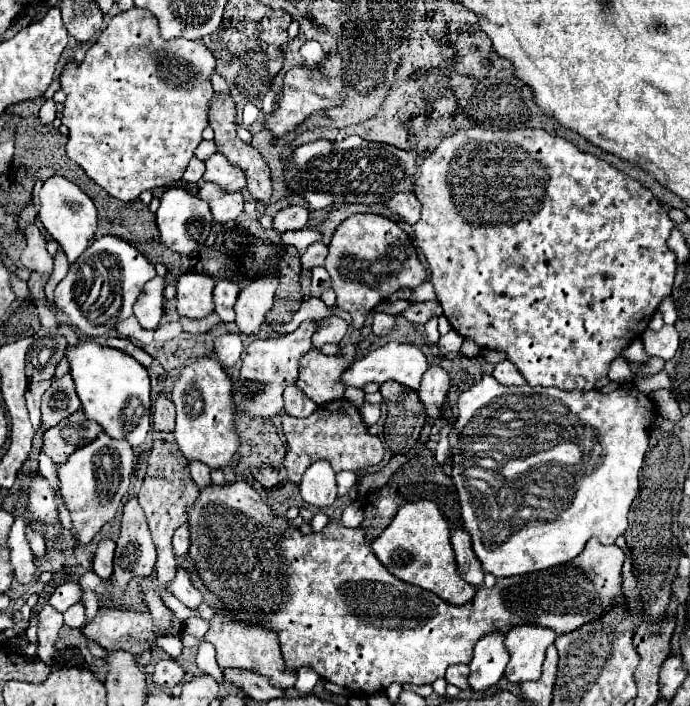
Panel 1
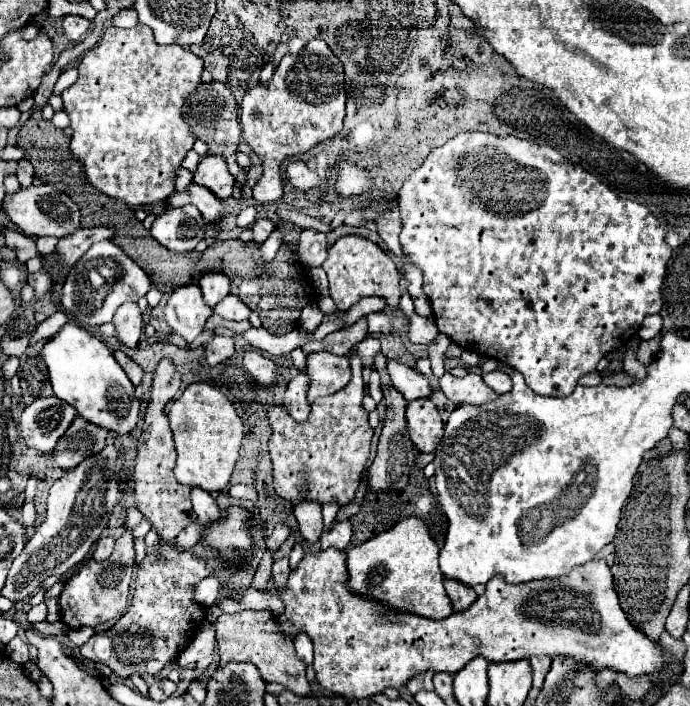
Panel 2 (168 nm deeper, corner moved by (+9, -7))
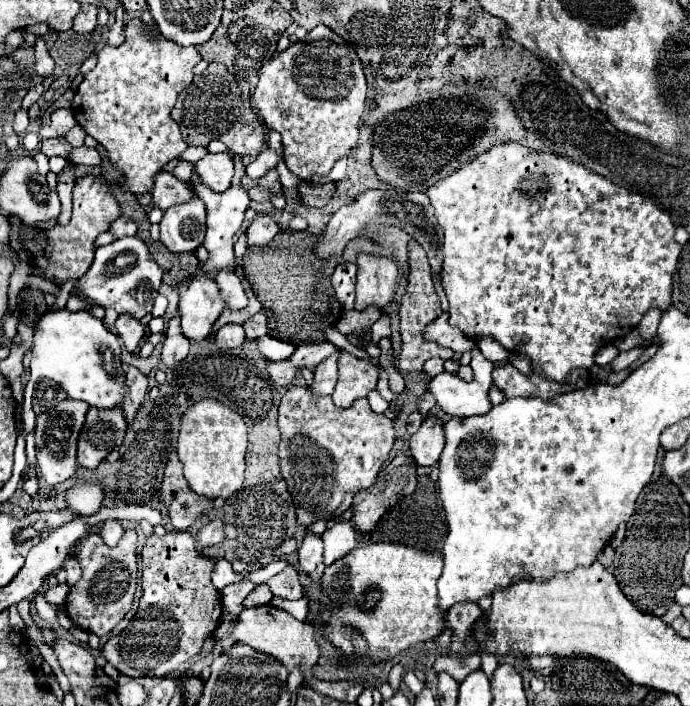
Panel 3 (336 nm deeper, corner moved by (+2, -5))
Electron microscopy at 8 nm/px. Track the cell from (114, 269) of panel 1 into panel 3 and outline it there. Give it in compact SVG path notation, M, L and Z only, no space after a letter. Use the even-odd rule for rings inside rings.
M122 237L106 247L96 249L96 257L86 275L78 281L76 289L88 297L94 305L114 307L118 313L128 313L134 319L142 319L152 311L152 303L162 283L162 269L150 255L146 243L140 237Z

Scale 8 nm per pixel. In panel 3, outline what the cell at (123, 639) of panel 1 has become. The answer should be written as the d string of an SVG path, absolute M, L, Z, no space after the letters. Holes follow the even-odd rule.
M168 531L162 537L158 535L148 537L142 549L142 567L144 567L142 569L142 599L140 599L138 615L146 615L146 617L134 617L120 635L114 635L100 649L100 653L106 657L108 663L112 663L122 675L128 675L132 679L164 677L178 665L186 663L190 657L198 655L202 651L204 641L208 641L214 635L214 629L218 627L220 615L222 615L220 595L210 581L212 563L198 555L196 543L188 531Z

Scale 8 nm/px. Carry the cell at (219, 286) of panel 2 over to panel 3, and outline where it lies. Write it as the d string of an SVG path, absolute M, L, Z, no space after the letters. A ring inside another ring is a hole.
M192 171L190 179L188 179L188 185L192 187L192 191L206 203L206 239L204 239L204 247L210 251L210 259L202 265L202 271L204 275L208 275L210 279L214 279L214 275L220 271L220 269L232 269L236 267L236 261L234 261L234 253L232 253L232 245L234 245L234 233L240 229L242 221L244 221L244 211L248 209L250 205L250 197L248 197L248 191L244 189L242 183L238 185L232 185L230 189L226 189L224 193L216 193L212 191L208 185L204 185L198 177L196 171Z

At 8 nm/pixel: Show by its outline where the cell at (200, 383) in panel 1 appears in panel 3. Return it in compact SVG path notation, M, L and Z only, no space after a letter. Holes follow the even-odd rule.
M214 399L194 403L182 417L178 435L178 459L184 467L184 477L192 491L206 499L228 499L244 481L244 451L248 441L248 427L244 419Z

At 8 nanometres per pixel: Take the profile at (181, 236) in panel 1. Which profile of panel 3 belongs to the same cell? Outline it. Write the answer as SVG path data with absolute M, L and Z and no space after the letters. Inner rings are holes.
M200 199L168 207L160 223L160 241L174 253L196 251L204 241L204 233L204 203Z

